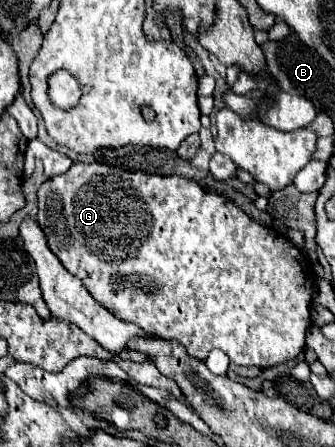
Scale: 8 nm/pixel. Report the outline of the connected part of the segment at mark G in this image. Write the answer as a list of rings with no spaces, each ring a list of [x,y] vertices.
[[[95,161],[95,163],[73,163],[71,169],[69,169],[65,175],[49,177],[49,179],[39,187],[39,191],[37,191],[37,203],[39,203],[39,227],[41,227],[41,231],[45,233],[45,239],[47,239],[49,249],[57,255],[57,259],[63,263],[63,267],[65,267],[73,277],[81,279],[83,285],[87,287],[87,291],[91,293],[91,297],[93,297],[97,303],[101,303],[107,311],[111,311],[115,317],[119,317],[121,321],[135,323],[135,325],[139,325],[141,329],[145,329],[147,333],[153,333],[153,335],[157,335],[157,337],[173,339],[173,341],[181,343],[181,345],[185,347],[185,351],[187,351],[189,357],[195,357],[195,359],[201,359],[201,361],[207,359],[207,355],[209,355],[211,349],[221,349],[221,351],[225,351],[225,353],[229,355],[229,359],[231,359],[235,365],[243,365],[243,367],[251,367],[251,365],[253,365],[253,367],[259,367],[259,369],[267,369],[267,367],[285,363],[285,361],[289,361],[289,359],[295,359],[295,357],[303,351],[303,347],[305,347],[305,331],[307,331],[309,325],[311,325],[311,311],[309,311],[309,309],[311,309],[311,293],[313,293],[313,279],[315,279],[315,277],[313,277],[311,265],[307,265],[307,263],[303,261],[301,251],[299,251],[295,245],[291,245],[285,237],[273,235],[273,233],[277,233],[277,231],[271,231],[271,229],[259,225],[257,221],[253,221],[245,211],[241,211],[241,209],[239,209],[231,199],[227,199],[225,195],[217,195],[217,193],[205,191],[197,181],[187,179],[187,177],[181,177],[181,175],[149,175],[149,173],[143,173],[143,171],[127,171],[127,169],[111,167],[111,165],[97,163],[97,161]]]

